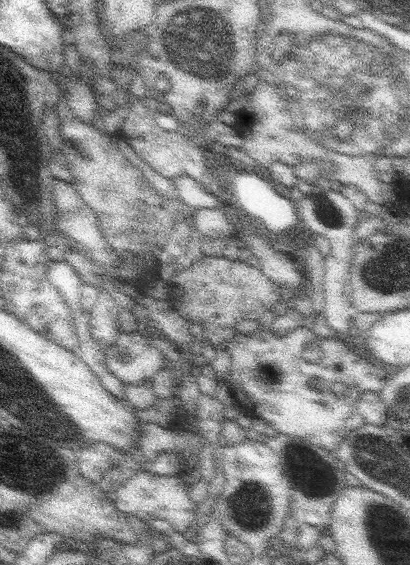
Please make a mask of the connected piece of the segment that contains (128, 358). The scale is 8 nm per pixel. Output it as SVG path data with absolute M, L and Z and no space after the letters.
M133 327L121 331L117 341L105 347L105 367L127 385L141 385L163 369L163 353Z

